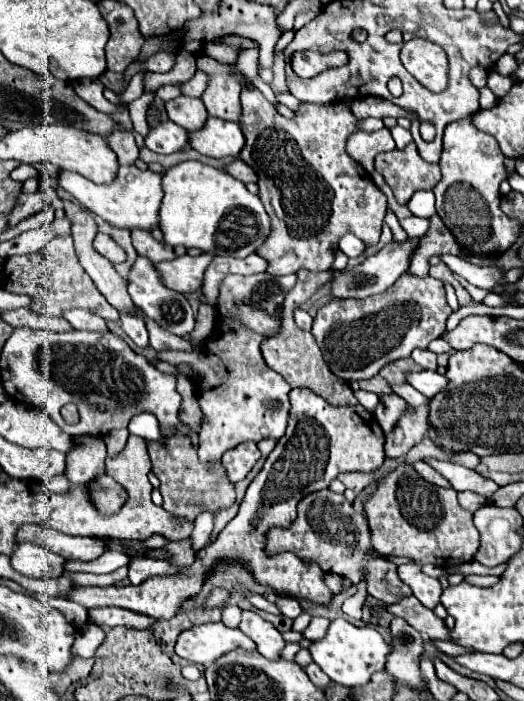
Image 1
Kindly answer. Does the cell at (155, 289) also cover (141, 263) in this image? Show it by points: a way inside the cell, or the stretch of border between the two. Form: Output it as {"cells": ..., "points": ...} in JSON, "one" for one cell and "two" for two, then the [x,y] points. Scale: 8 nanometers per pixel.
{"cells":"one","points":[[151,276]]}

